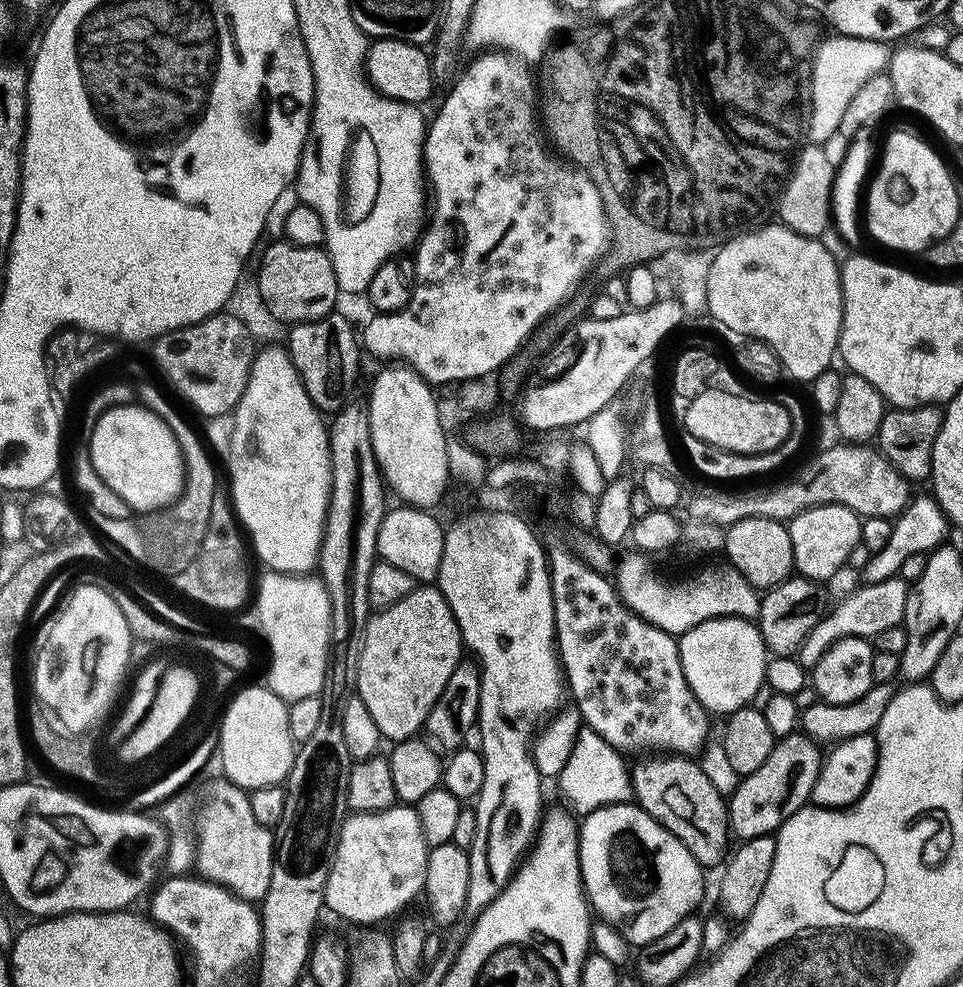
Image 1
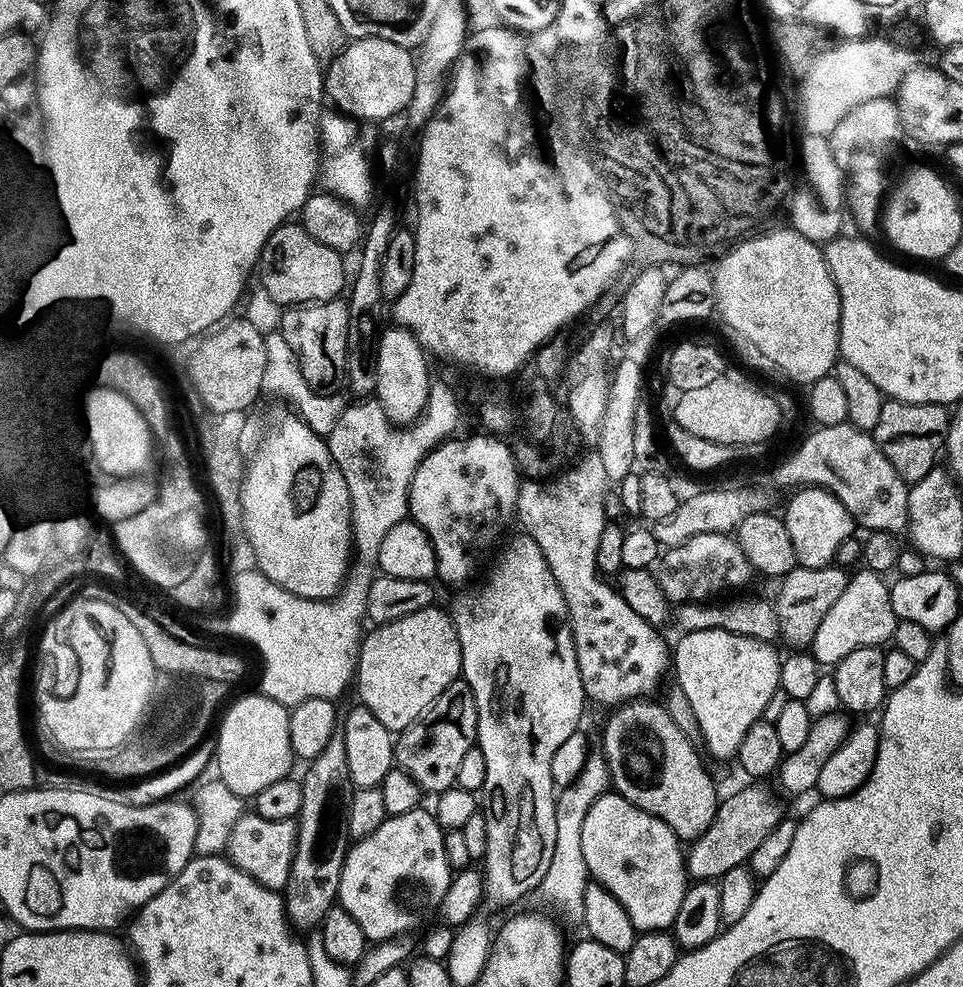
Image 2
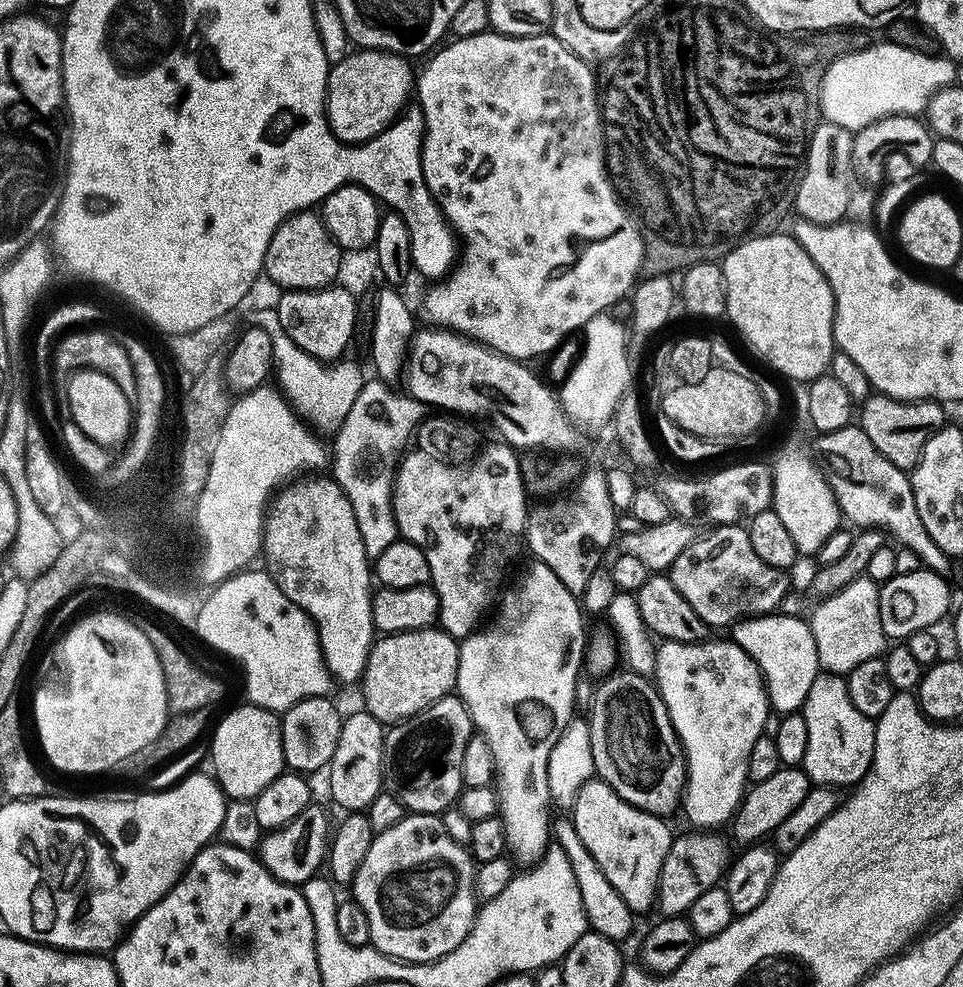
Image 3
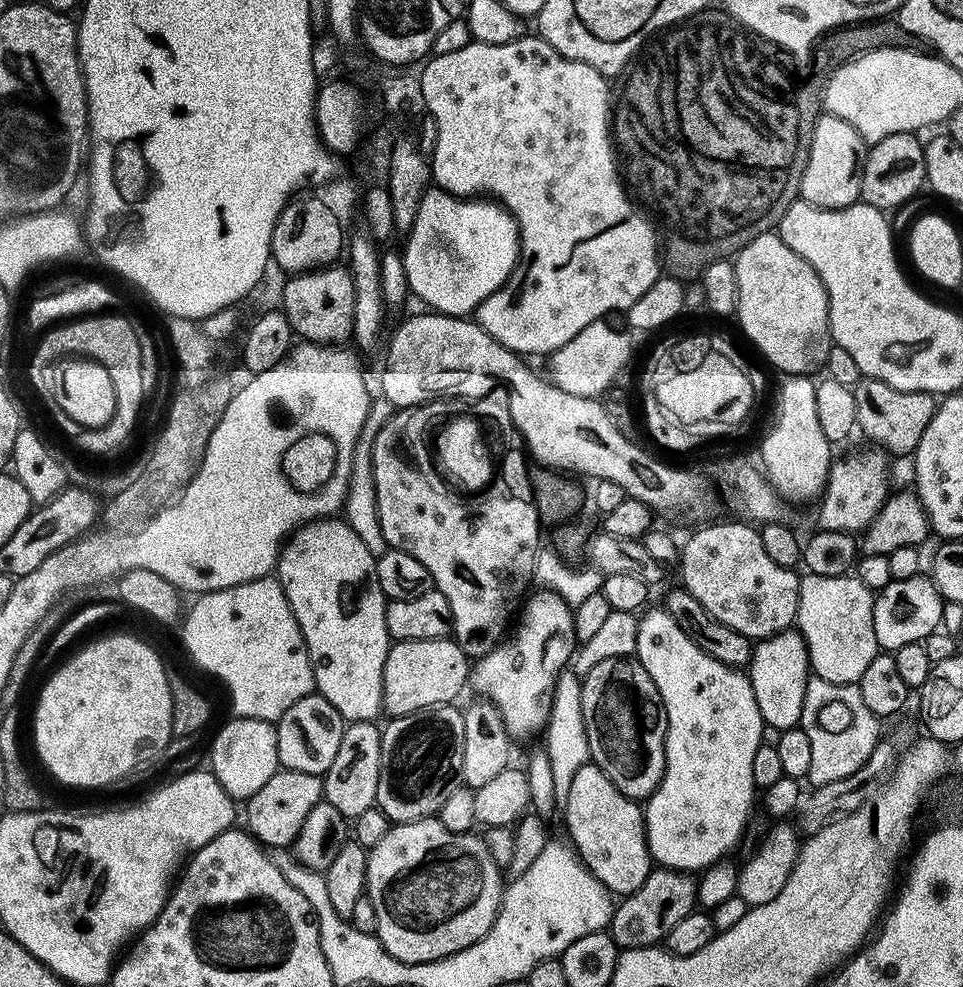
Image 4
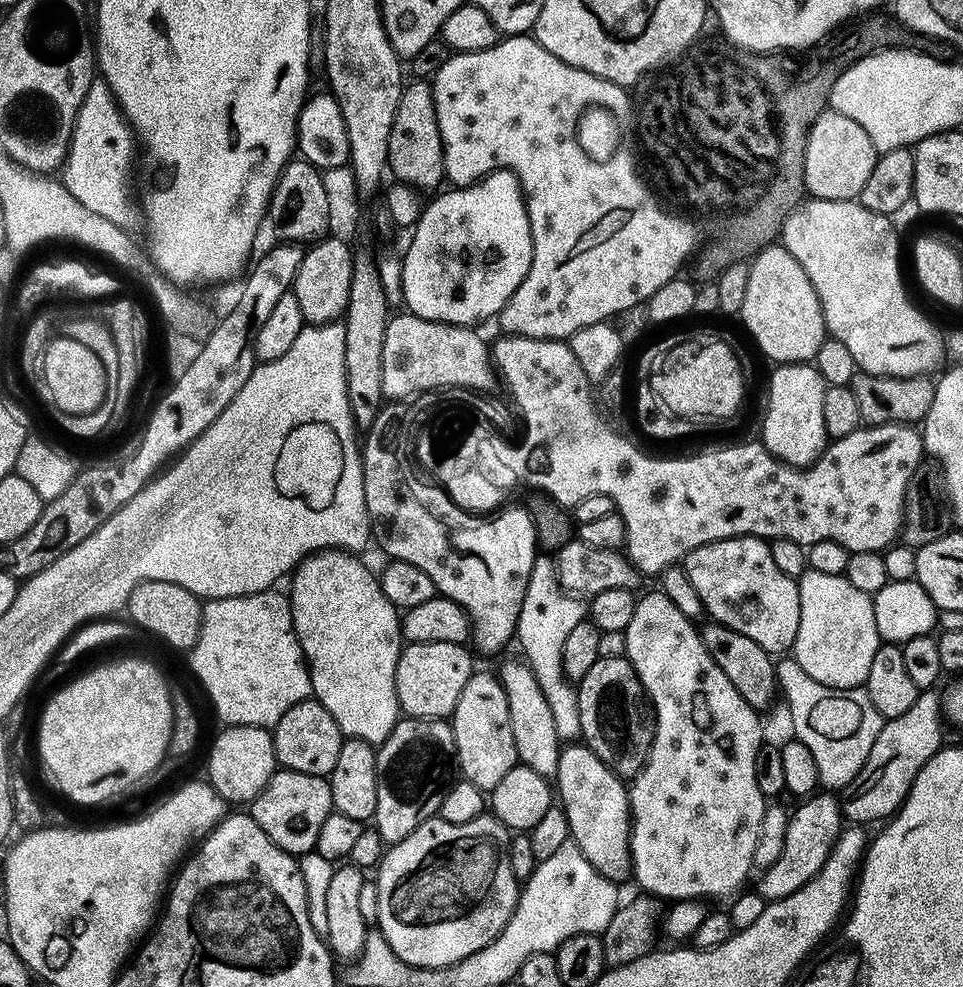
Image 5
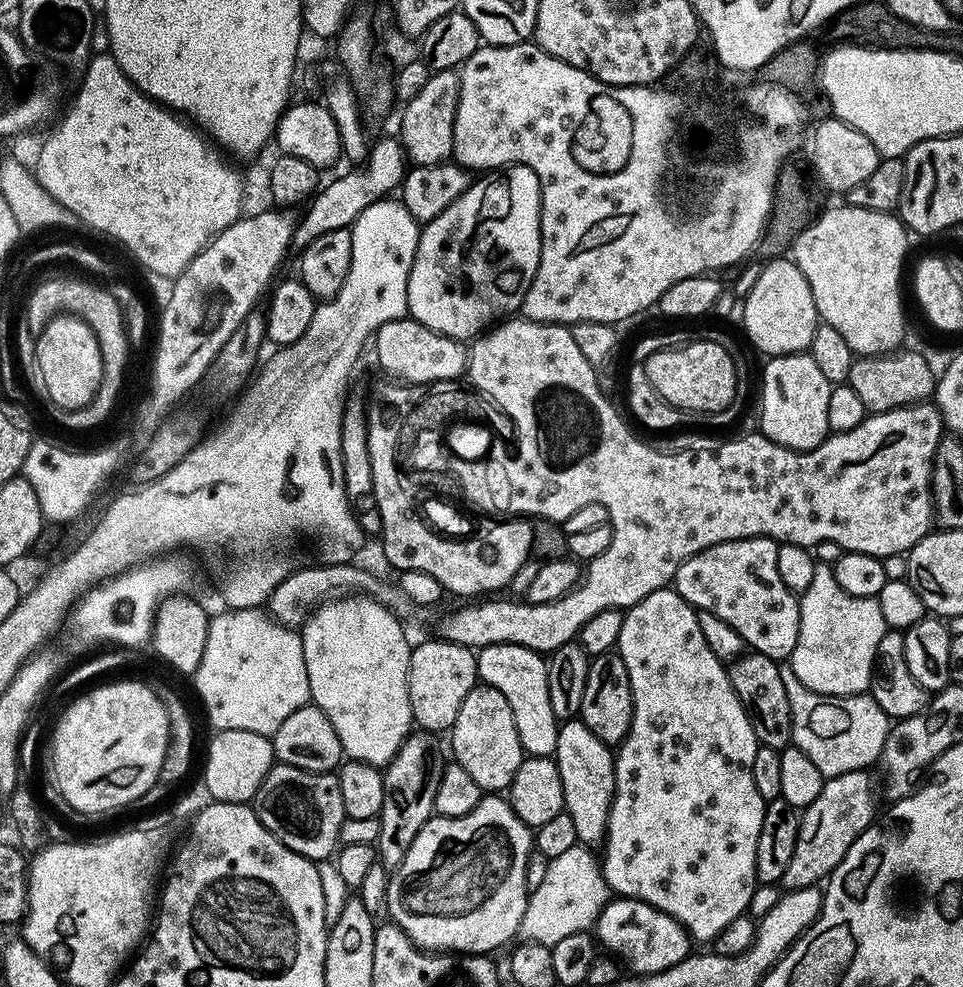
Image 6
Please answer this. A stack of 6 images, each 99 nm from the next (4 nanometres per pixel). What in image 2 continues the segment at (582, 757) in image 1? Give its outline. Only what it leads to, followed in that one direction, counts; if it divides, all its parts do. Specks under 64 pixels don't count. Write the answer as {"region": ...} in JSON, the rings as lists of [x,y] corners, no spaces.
{"region":[[[598,752],[591,753],[575,781],[563,787],[556,799],[557,841],[554,842],[550,870],[543,878],[540,892],[558,905],[567,922],[576,928],[581,927],[585,920],[585,886],[590,882],[585,855],[582,854],[582,822],[585,821],[590,806],[609,789],[609,786],[608,768],[605,766],[603,755]]]}

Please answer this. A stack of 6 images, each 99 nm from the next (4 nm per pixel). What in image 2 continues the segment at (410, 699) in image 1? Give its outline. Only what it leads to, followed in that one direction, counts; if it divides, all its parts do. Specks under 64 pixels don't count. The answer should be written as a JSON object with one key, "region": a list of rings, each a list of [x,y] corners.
{"region":[[[429,606],[414,614],[406,614],[406,618],[398,618],[389,624],[373,627],[361,639],[360,661],[354,675],[354,688],[360,691],[359,703],[368,708],[394,734],[399,734],[423,716],[424,711],[442,695],[451,684],[455,684],[461,675],[460,643],[456,626],[452,623],[451,615],[437,606]]]}

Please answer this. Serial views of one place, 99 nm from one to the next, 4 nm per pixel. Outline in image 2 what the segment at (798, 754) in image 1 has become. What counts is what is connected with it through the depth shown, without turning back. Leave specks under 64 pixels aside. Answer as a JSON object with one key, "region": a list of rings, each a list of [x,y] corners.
{"region":[[[744,788],[719,801],[712,825],[697,840],[691,841],[686,852],[686,871],[693,881],[712,882],[730,870],[751,861],[758,842],[766,838],[785,819],[776,796],[768,788]]]}

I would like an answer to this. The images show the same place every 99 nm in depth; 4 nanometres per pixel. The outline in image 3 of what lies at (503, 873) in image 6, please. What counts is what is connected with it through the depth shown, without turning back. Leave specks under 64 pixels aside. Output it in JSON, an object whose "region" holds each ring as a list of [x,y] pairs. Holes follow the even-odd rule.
{"region":[[[408,814],[386,831],[376,832],[351,882],[350,891],[366,910],[371,947],[409,964],[431,964],[450,954],[450,950],[462,943],[466,934],[470,934],[478,911],[473,857],[465,845],[448,836],[443,819],[436,814]],[[408,899],[416,900],[412,908],[408,908]]]}

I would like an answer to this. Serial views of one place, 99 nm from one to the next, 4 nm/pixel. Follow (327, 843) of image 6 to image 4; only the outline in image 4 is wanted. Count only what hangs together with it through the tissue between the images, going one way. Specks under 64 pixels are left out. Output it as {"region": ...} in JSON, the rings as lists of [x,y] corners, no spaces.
{"region":[[[277,770],[258,790],[258,794],[249,796],[246,801],[248,807],[247,831],[251,832],[261,844],[269,849],[295,845],[306,818],[310,818],[310,812],[324,800],[324,782],[321,777],[314,774],[302,774],[301,772],[289,772]]]}

